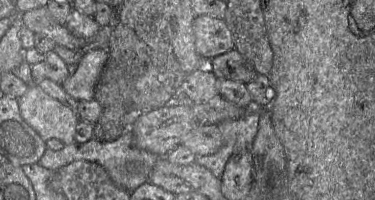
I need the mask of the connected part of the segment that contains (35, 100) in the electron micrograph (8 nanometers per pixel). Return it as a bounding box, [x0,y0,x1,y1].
[18,84,80,145]

